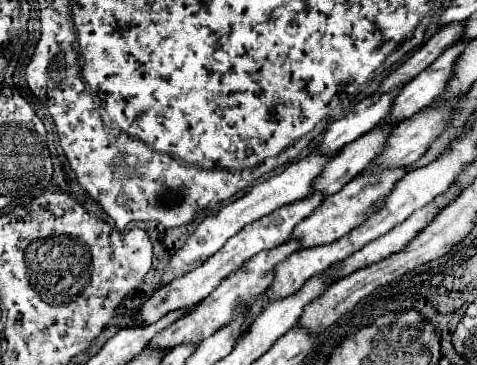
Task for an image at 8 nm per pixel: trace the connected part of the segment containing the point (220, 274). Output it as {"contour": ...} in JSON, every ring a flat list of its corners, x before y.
{"contour":[[315,191,315,193,311,193,311,195,305,197,305,199,299,199,299,201,293,201,293,203,289,203,289,205,283,205,283,207,275,209,273,213,269,213,269,215,265,215,265,217,261,217,261,219,257,219,257,221,253,221,253,223,249,223,249,225,245,225,237,235,233,235,233,239,231,239,227,245,223,245,223,247,221,247,213,257,209,257,203,265,199,265,197,269,185,273,185,275,179,277,179,279,173,279,171,283,167,283,165,287,161,287,157,293,153,293,153,297,141,305,141,311,139,311,139,315,137,315,137,319,135,319,135,323,145,323,145,321,147,321,147,323,153,323,153,321,157,321,159,317,163,317,163,315,169,313,169,311,195,307,201,299,205,299,207,295,211,295,211,291,215,291,215,289,221,285,221,281,223,281,229,273,239,271,239,267,243,267,253,255,261,253,263,249,273,249,273,247,277,247,277,245,283,245,287,239,291,239,295,225,301,223,303,219,307,219,309,215,313,215,313,211,315,211,317,207,321,207,321,203,323,203,325,199,327,199,325,193]]}

